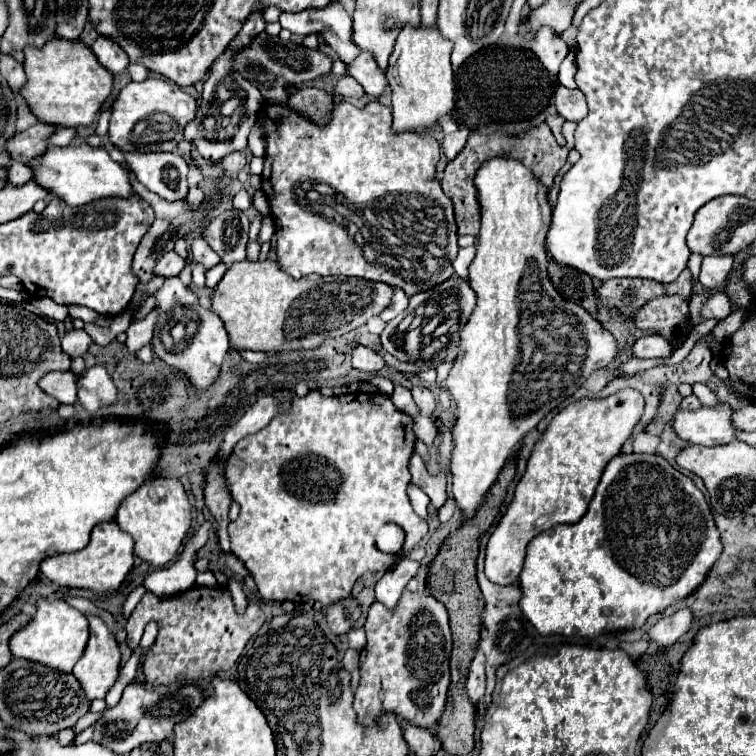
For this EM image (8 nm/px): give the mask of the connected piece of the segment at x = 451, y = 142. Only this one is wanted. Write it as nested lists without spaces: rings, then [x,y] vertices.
[[[462,126],[458,132],[454,132],[454,134],[446,134],[446,136],[444,136],[442,152],[444,152],[444,156],[446,156],[448,160],[452,160],[452,158],[464,148],[468,134],[470,134],[470,130],[468,130],[466,126]]]

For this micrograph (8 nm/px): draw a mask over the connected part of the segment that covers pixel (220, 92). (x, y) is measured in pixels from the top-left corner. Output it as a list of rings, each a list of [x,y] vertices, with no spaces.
[[[254,10],[240,34],[230,42],[230,46],[226,48],[226,52],[214,60],[212,68],[210,68],[210,76],[204,82],[204,90],[202,90],[202,102],[198,106],[198,114],[192,122],[188,122],[188,126],[184,128],[184,138],[198,150],[198,154],[206,160],[218,160],[230,152],[242,152],[248,148],[248,134],[252,130],[252,126],[256,124],[256,112],[260,108],[260,104],[264,102],[262,94],[258,92],[256,86],[252,86],[248,80],[244,80],[238,72],[232,70],[232,54],[246,46],[250,42],[250,38],[258,32],[262,32],[266,28],[266,20],[264,20],[264,10]]]

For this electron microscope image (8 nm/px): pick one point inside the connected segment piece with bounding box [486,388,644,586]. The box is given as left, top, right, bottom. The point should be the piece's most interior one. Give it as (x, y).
(563, 470)

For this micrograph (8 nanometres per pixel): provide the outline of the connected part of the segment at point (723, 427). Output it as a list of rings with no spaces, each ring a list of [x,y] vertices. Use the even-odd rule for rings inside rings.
[[[726,402],[716,406],[702,406],[698,410],[678,410],[672,422],[676,434],[702,446],[720,446],[736,440],[738,428],[732,420],[732,408]]]

